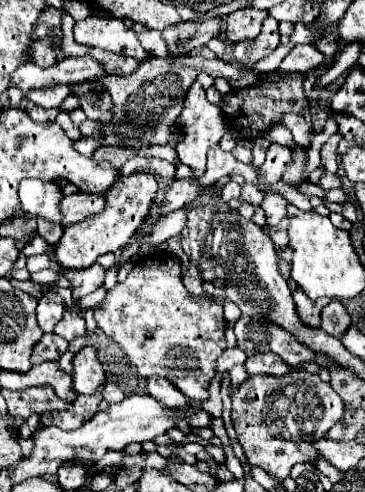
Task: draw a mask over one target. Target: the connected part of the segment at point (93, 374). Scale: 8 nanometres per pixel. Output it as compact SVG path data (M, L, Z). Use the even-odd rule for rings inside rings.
M84 346L72 360L72 384L78 394L92 394L104 382L104 368L92 346Z

